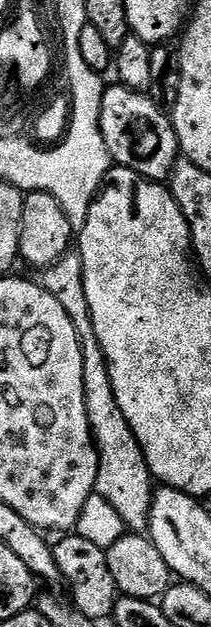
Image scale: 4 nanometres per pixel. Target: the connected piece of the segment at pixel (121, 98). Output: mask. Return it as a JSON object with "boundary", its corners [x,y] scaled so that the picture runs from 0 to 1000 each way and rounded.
{"boundary":[[[588,136],[550,137],[502,137],[479,175],[479,211],[521,255],[550,265],[659,276],[673,285],[796,287],[848,252],[839,214],[815,188],[763,177],[701,150],[630,145]]]}

